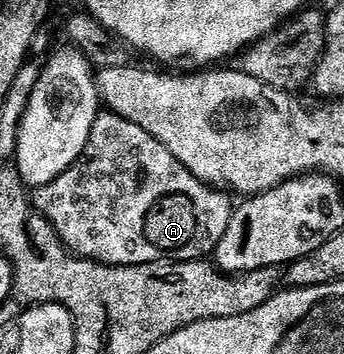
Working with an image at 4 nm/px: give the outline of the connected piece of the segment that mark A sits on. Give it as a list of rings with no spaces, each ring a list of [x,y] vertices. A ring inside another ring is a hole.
[[[110,111],[100,112],[99,118],[93,123],[93,131],[89,135],[89,143],[85,147],[82,159],[76,161],[74,165],[70,165],[61,175],[57,175],[57,179],[53,179],[53,183],[38,186],[34,190],[33,200],[35,209],[41,215],[45,215],[45,219],[49,219],[49,223],[53,223],[57,235],[72,253],[86,257],[89,261],[99,261],[102,265],[144,265],[154,261],[172,259],[197,261],[206,258],[214,252],[222,235],[225,235],[233,212],[233,204],[231,205],[233,199],[228,192],[206,185],[203,181],[196,181],[194,175],[181,162],[173,159],[173,155],[169,155],[169,151],[164,145],[157,143],[157,139],[153,139],[153,135],[149,135],[149,131],[141,131],[141,127],[137,127],[137,123],[129,123],[129,119],[121,119],[121,115]]]

